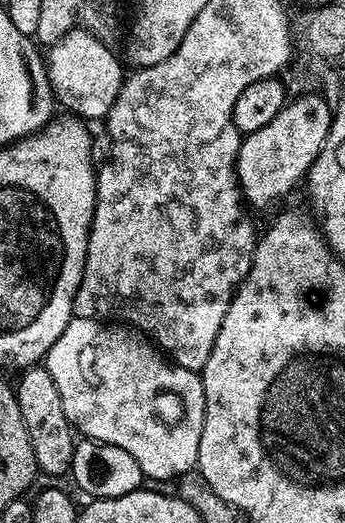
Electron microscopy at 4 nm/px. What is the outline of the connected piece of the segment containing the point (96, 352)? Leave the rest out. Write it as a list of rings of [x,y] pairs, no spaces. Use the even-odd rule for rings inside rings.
[[[75,316],[61,338],[53,342],[45,357],[45,367],[61,394],[67,421],[87,440],[121,446],[137,458],[144,477],[174,481],[199,463],[201,430],[205,422],[205,390],[200,373],[172,362],[148,337],[119,322],[104,322]]]

